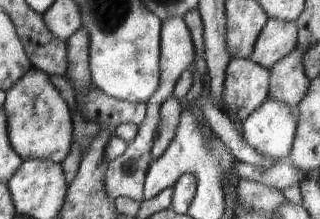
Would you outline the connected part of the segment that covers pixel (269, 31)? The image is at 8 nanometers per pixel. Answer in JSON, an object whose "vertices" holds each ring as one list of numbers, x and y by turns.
{"vertices":[[269,19,258,35,250,59,264,69,271,70,288,53,297,47,296,22]]}

